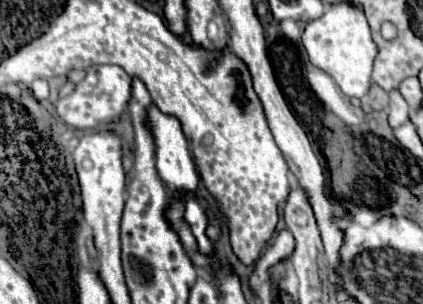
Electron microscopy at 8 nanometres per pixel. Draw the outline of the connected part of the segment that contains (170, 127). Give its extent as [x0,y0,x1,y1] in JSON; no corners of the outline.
[147,103,197,197]

